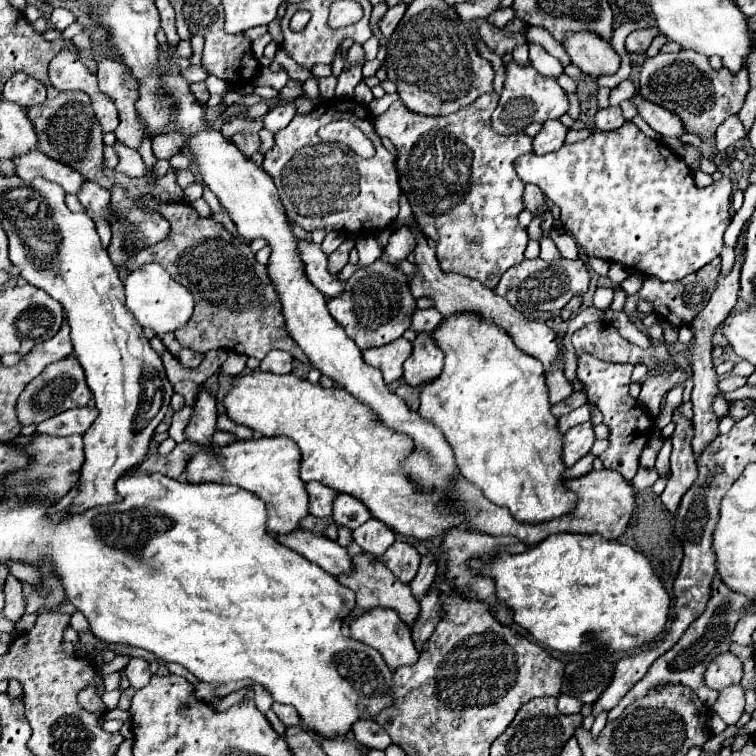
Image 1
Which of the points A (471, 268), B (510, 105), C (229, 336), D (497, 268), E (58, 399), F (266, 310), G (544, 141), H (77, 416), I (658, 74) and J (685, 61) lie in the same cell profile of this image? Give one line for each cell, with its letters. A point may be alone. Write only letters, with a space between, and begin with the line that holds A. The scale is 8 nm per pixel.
A D
B
C F
E
G
H
I J

